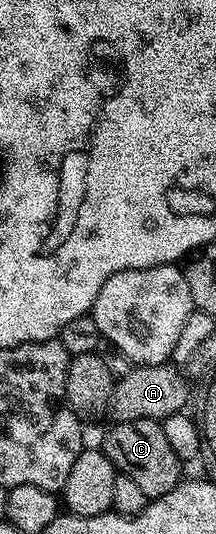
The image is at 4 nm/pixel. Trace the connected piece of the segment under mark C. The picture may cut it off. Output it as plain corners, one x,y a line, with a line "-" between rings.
156,418
147,420
131,420
130,422
113,422
109,435
105,438
103,449
111,464
120,473
131,476
135,484
149,499
162,498
183,481
183,464
179,456
171,448
167,436
163,436
163,428

